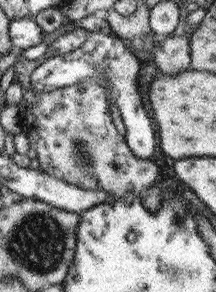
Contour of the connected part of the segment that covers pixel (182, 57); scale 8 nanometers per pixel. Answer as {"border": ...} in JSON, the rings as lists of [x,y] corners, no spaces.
{"border":[[[178,32],[162,39],[158,38],[157,44],[148,47],[148,51],[158,71],[164,75],[176,75],[189,69],[191,56],[189,39],[180,36]]]}

